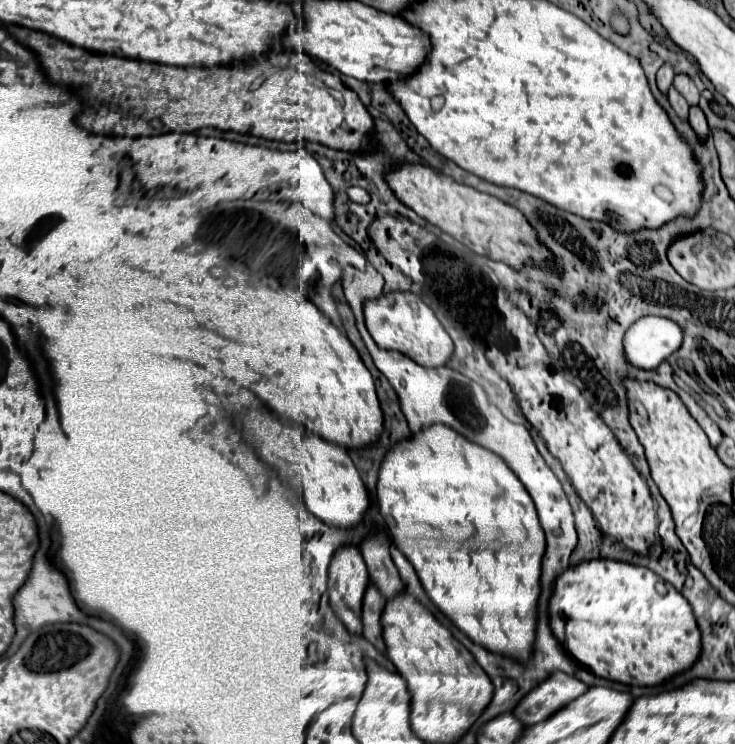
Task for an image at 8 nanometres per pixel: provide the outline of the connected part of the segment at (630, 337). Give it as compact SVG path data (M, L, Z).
M644 316L624 336L626 356L640 368L656 368L674 354L684 340L682 328L662 316Z

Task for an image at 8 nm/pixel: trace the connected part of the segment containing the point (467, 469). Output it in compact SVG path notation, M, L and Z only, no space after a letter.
M434 424L386 454L378 478L378 506L396 548L414 566L432 604L474 644L492 654L526 662L536 638L536 602L546 544L532 498L516 474L494 452L464 440L444 424Z

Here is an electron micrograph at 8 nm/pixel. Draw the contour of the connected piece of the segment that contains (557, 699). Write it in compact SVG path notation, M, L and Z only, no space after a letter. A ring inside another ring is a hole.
M554 672L548 680L538 684L532 692L528 692L518 706L514 708L514 716L528 728L538 722L544 722L554 712L562 710L564 704L576 700L588 690L588 686L574 676L564 672Z

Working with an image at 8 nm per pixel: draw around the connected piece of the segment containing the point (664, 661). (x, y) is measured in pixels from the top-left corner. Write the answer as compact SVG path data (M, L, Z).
M596 560L596 564L582 564L580 568L570 568L568 572L564 572L564 576L560 580L556 580L556 592L552 596L552 604L550 604L550 628L554 632L554 636L560 640L560 644L568 650L570 656L574 656L582 666L586 666L592 674L612 680L612 682L620 682L620 684L628 684L628 686L654 686L660 684L684 670L688 670L700 656L700 634L698 634L698 624L692 616L692 608L688 604L688 600L682 598L682 594L670 586L670 590L666 588L666 594L658 592L658 586L662 586L662 578L656 576L652 570L642 568L642 566L630 566L630 564L620 564L616 560Z

